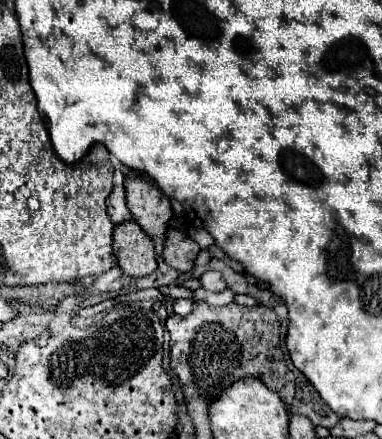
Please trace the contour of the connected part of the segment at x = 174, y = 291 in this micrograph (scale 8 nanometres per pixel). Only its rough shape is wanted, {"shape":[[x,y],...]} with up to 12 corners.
{"shape":[[163,286],[162,295],[173,299],[193,299],[193,292],[183,286]]}

